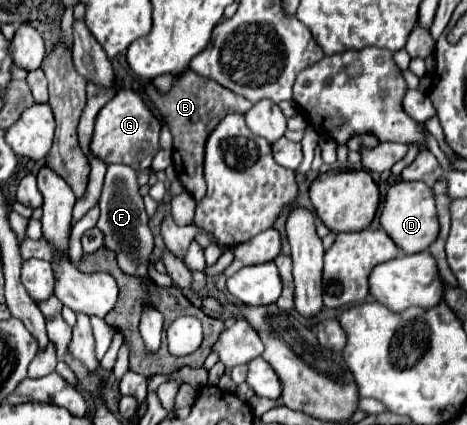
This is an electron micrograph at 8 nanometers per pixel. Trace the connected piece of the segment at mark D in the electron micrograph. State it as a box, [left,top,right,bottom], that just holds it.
[381,182,439,254]

